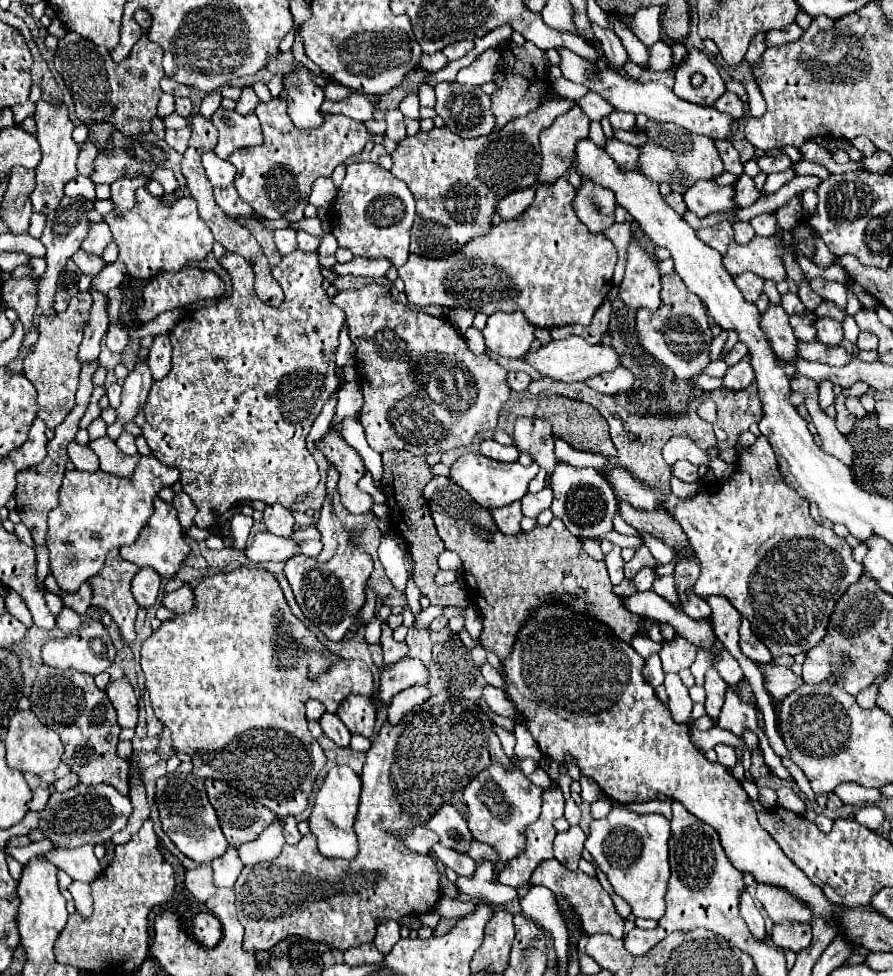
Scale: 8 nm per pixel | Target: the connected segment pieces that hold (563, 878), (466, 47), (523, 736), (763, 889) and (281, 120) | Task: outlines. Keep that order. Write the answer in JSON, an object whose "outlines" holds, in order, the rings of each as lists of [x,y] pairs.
{"outlines":[[[[550,859],[542,865],[538,865],[528,882],[517,888],[518,897],[524,897],[530,887],[535,885],[544,885],[554,895],[564,897],[570,903],[572,913],[580,921],[584,933],[608,933],[612,937],[622,937],[624,935],[624,919],[616,913],[612,897],[608,895],[608,891],[602,889],[602,885],[598,883],[596,877],[590,877],[582,871],[570,871],[562,863],[558,863],[556,859]]],[[[458,41],[458,43],[452,43],[450,47],[444,47],[442,53],[448,57],[448,61],[454,61],[454,59],[462,59],[472,47],[474,47],[472,41]]],[[[516,721],[516,747],[514,747],[514,755],[518,759],[534,759],[534,761],[540,761],[542,753],[538,751],[538,745],[534,743],[532,735],[528,735],[528,731],[522,731],[522,725]]],[[[758,885],[756,889],[756,899],[764,905],[768,917],[774,923],[782,921],[798,921],[798,923],[810,923],[810,909],[798,903],[790,893],[772,887],[772,885]]],[[[284,99],[260,103],[256,107],[256,115],[262,125],[264,143],[234,151],[228,161],[238,169],[234,185],[240,197],[266,219],[300,221],[304,217],[304,207],[308,205],[312,181],[318,177],[330,177],[340,163],[358,155],[366,141],[374,139],[366,131],[364,123],[346,115],[324,115],[322,127],[296,129],[286,113]]]]}

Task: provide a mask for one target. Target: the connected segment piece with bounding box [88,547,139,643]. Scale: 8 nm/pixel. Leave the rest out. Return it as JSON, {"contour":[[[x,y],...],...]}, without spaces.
{"contour":[[[118,549],[108,551],[106,563],[94,579],[88,579],[88,585],[94,589],[92,605],[104,607],[112,619],[116,621],[126,643],[135,640],[135,619],[139,609],[131,593],[132,577],[136,575],[138,567],[128,563],[120,557]]]}

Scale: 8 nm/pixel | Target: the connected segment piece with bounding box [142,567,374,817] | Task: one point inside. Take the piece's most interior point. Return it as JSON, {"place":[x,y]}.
{"place":[227,679]}

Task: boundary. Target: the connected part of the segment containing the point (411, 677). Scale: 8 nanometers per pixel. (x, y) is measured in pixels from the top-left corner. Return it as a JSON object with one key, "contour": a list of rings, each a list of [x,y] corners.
{"contour":[[[400,659],[398,663],[382,669],[380,677],[380,691],[372,697],[374,705],[390,705],[390,699],[412,687],[412,685],[424,685],[428,683],[428,669],[418,659]]]}

